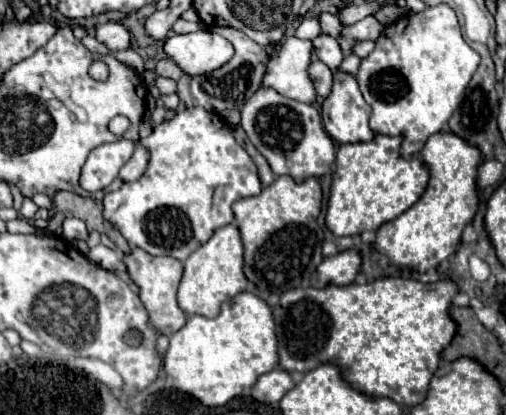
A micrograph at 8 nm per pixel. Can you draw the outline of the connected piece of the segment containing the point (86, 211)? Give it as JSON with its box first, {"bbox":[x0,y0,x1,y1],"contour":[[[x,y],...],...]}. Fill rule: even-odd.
{"bbox":[50,192,130,254],"contour":[[[56,192],[52,196],[52,202],[54,202],[56,212],[54,212],[54,218],[52,218],[54,226],[50,226],[50,232],[52,232],[52,228],[56,228],[56,222],[60,226],[60,222],[64,218],[76,216],[76,218],[86,222],[88,230],[98,230],[98,232],[106,234],[124,254],[130,252],[128,242],[124,240],[124,236],[110,222],[104,220],[102,206],[94,198],[84,198],[84,196],[78,196],[74,192]]]}

